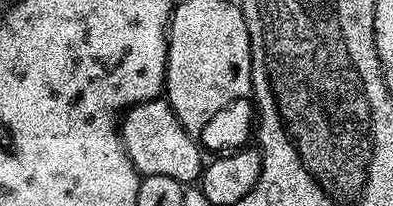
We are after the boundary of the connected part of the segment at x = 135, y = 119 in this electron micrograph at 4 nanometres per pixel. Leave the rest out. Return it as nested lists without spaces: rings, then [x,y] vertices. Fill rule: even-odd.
[[[145,101],[126,110],[120,118],[120,132],[124,151],[142,177],[169,175],[171,179],[183,183],[194,183],[201,178],[204,160],[202,161],[202,153],[194,142],[197,141],[195,134],[182,126],[169,101]]]

